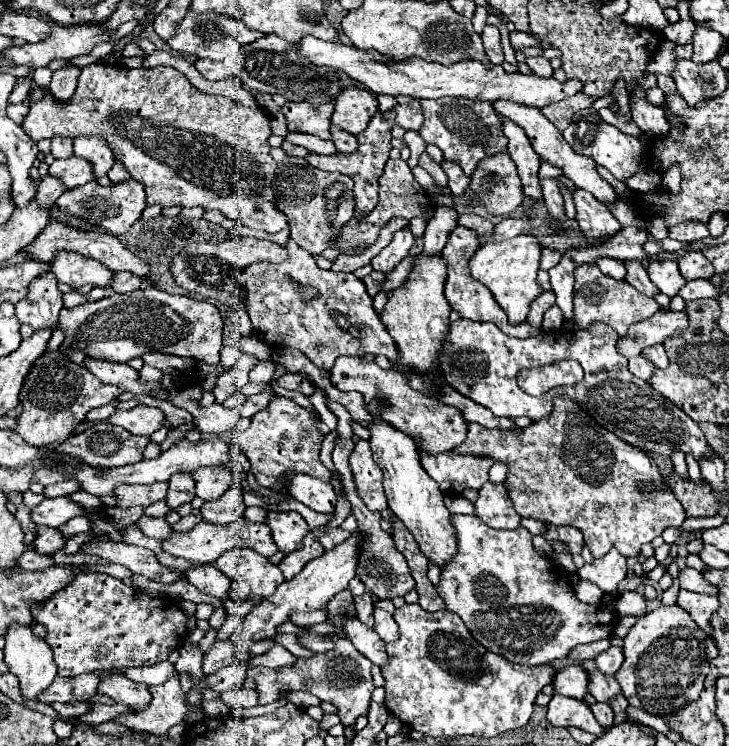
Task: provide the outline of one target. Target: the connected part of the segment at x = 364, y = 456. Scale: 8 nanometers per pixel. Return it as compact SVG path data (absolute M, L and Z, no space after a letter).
M356 441L356 447L350 455L350 469L352 477L356 483L356 491L360 499L366 503L368 509L372 511L382 511L388 507L384 487L382 487L382 469L374 463L372 451L370 451L370 441Z

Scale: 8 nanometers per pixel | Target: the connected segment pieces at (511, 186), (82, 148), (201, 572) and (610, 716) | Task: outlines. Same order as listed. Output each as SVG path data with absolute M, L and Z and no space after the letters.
M508 153L482 159L482 165L472 173L470 189L490 215L508 215L526 197Z
M78 137L74 139L74 155L92 163L94 179L106 177L110 167L114 165L112 151L106 147L102 137Z
M202 565L194 567L186 573L186 579L198 587L200 591L206 591L208 595L216 599L228 599L230 597L230 579L224 573L218 573L214 565Z
M594 703L590 705L590 709L594 711L594 717L596 721L604 727L604 729L610 729L614 725L614 711L608 703Z

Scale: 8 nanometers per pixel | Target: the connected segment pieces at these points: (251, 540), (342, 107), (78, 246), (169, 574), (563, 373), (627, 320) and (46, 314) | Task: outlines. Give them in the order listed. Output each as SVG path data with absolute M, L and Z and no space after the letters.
M246 517L230 523L230 525L212 525L206 521L196 523L190 531L170 531L168 539L160 541L162 551L172 555L172 557L184 557L190 563L214 563L222 553L234 549L234 547L248 547L258 551L264 557L270 557L278 551L274 539L272 539L272 531L266 523L252 523Z
M360 87L342 89L334 107L336 109L332 115L332 123L352 135L362 133L368 127L368 121L374 117L374 113L378 113L376 95Z
M50 223L38 237L32 245L28 245L28 251L32 253L32 259L38 259L38 261L46 261L50 263L52 259L56 259L56 255L60 251L74 251L74 253L80 253L84 257L90 257L90 259L96 259L104 265L108 265L108 269L112 271L130 271L142 279L146 279L148 275L148 265L136 257L134 253L130 253L116 237L108 235L108 233L102 233L102 231L78 231L78 229L72 229L72 227L66 227L62 223Z
M118 543L118 545L98 545L98 549L80 549L80 551L100 555L100 557L112 561L112 563L120 563L120 565L128 567L136 575L148 577L150 581L174 583L174 581L182 579L182 575L178 571L170 571L168 567L160 565L154 551L144 549L144 547Z
M558 361L554 365L548 365L546 369L530 369L518 375L518 381L522 389L530 395L544 395L554 387L566 387L576 385L584 377L582 367L578 361Z
M580 265L574 271L574 323L578 329L590 329L592 323L610 325L620 337L626 337L626 329L638 321L644 321L660 311L660 305L654 299L642 297L628 281L616 281L604 275L596 265Z
M46 273L36 277L34 285L30 285L30 293L26 301L16 303L16 317L20 323L30 325L32 329L48 329L58 325L58 313L62 309L62 293L56 287L56 277Z

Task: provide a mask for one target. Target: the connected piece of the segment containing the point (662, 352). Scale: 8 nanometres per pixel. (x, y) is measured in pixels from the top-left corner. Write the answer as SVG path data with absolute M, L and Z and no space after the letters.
M664 345L646 347L644 351L646 351L646 355L650 357L650 361L652 361L658 369L666 369L666 365L668 365L668 357L666 357L666 349L664 349Z

